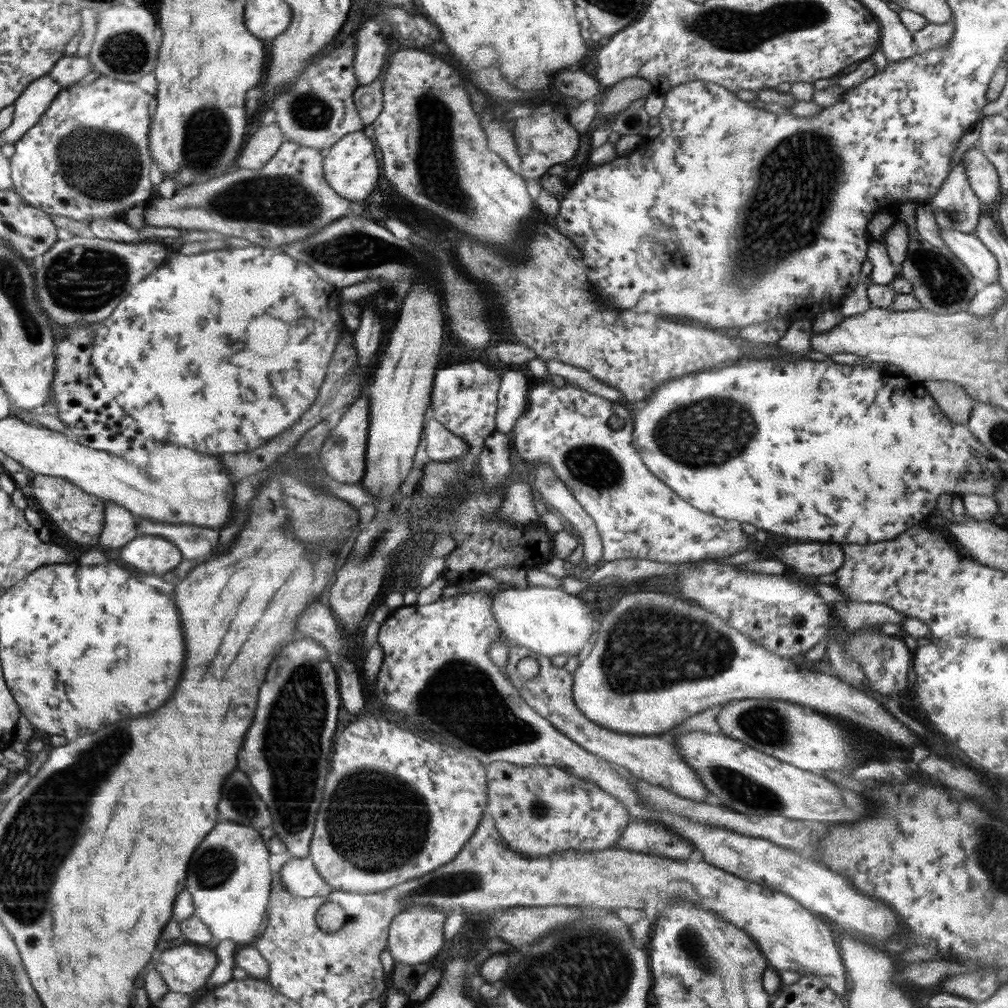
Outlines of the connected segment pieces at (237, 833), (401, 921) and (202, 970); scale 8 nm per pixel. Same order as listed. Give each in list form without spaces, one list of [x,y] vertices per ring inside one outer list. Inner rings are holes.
[[[216,824],[212,832],[196,848],[188,866],[186,890],[193,898],[195,913],[218,940],[233,940],[238,946],[249,946],[260,935],[270,908],[272,872],[268,858],[270,852],[260,831],[241,824]]]
[[[417,902],[407,906],[394,916],[389,926],[387,949],[391,952],[396,963],[404,964],[434,964],[434,958],[440,956],[443,937],[445,914],[432,905],[418,905]]]
[[[184,942],[164,950],[154,968],[170,991],[192,995],[205,986],[217,964],[218,957],[212,948]]]

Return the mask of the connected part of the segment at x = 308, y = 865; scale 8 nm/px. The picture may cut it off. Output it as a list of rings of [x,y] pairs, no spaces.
[[[309,856],[292,857],[280,868],[278,874],[283,886],[294,896],[328,896],[333,891],[333,888],[322,880]]]

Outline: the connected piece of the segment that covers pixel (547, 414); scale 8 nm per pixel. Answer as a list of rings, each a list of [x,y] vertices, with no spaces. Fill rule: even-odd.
[[[536,381],[527,394],[527,409],[518,417],[510,432],[512,445],[520,458],[533,465],[537,462],[549,464],[588,516],[594,520],[602,542],[604,562],[639,558],[668,564],[697,564],[723,560],[746,550],[749,538],[742,531],[741,523],[698,510],[682,500],[648,470],[636,452],[631,435],[634,428],[633,409],[634,404],[626,406],[624,403],[615,403],[574,385],[567,384],[560,388],[550,381]]]

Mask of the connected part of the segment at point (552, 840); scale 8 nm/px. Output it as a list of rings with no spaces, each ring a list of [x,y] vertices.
[[[503,760],[492,761],[485,765],[485,769],[488,817],[496,825],[509,850],[526,857],[553,855],[570,849],[584,852],[613,848],[630,822],[627,808],[617,798],[565,769],[556,766],[518,766]]]

